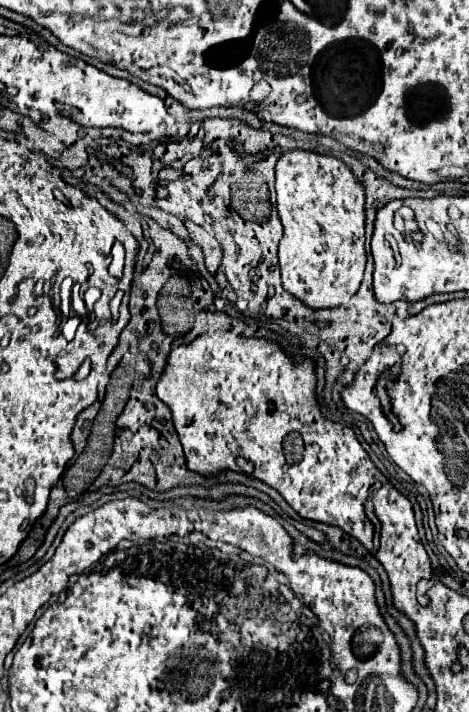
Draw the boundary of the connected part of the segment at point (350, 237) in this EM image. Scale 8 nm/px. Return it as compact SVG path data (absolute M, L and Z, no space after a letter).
M289 151L277 161L277 211L283 223L283 239L279 243L279 265L281 265L281 281L283 289L303 301L311 309L337 307L341 301L349 301L353 293L357 293L363 281L365 269L365 193L361 183L355 179L351 169L327 155L311 153L311 151Z

